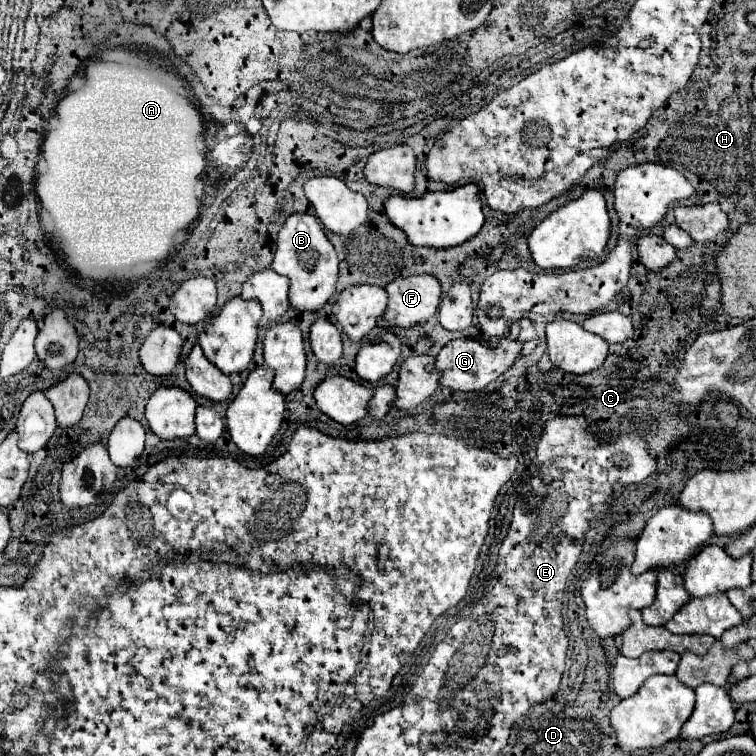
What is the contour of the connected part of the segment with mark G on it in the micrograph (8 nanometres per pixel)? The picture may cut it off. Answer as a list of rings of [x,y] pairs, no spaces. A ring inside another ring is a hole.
[[[466,337],[454,339],[446,343],[436,357],[436,369],[442,373],[440,385],[446,385],[454,391],[480,391],[488,383],[492,383],[498,375],[502,375],[506,369],[510,369],[520,351],[522,351],[522,345],[506,337],[494,345],[484,345],[476,339],[466,339]]]

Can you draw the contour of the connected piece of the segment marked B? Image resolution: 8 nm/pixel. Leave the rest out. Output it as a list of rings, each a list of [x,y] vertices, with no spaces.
[[[294,213],[284,221],[276,239],[272,269],[290,279],[288,297],[296,311],[318,311],[332,297],[338,277],[338,257],[314,215]]]

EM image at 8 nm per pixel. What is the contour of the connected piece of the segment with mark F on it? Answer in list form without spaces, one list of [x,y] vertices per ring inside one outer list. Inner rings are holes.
[[[434,275],[400,277],[386,285],[388,307],[380,317],[382,327],[412,327],[428,321],[440,303],[440,283]]]

